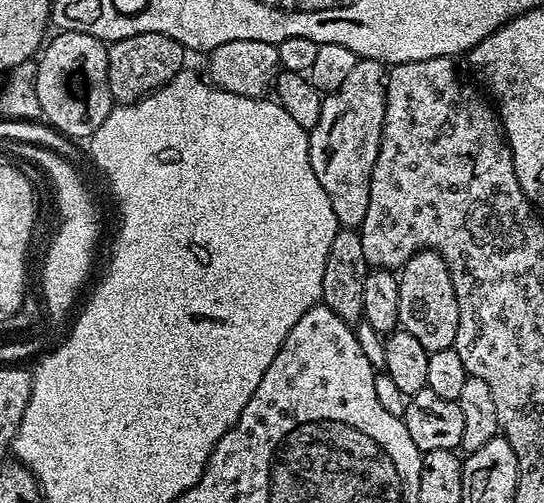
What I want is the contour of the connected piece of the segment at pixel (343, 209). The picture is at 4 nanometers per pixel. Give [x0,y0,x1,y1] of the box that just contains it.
[308,58,387,229]

